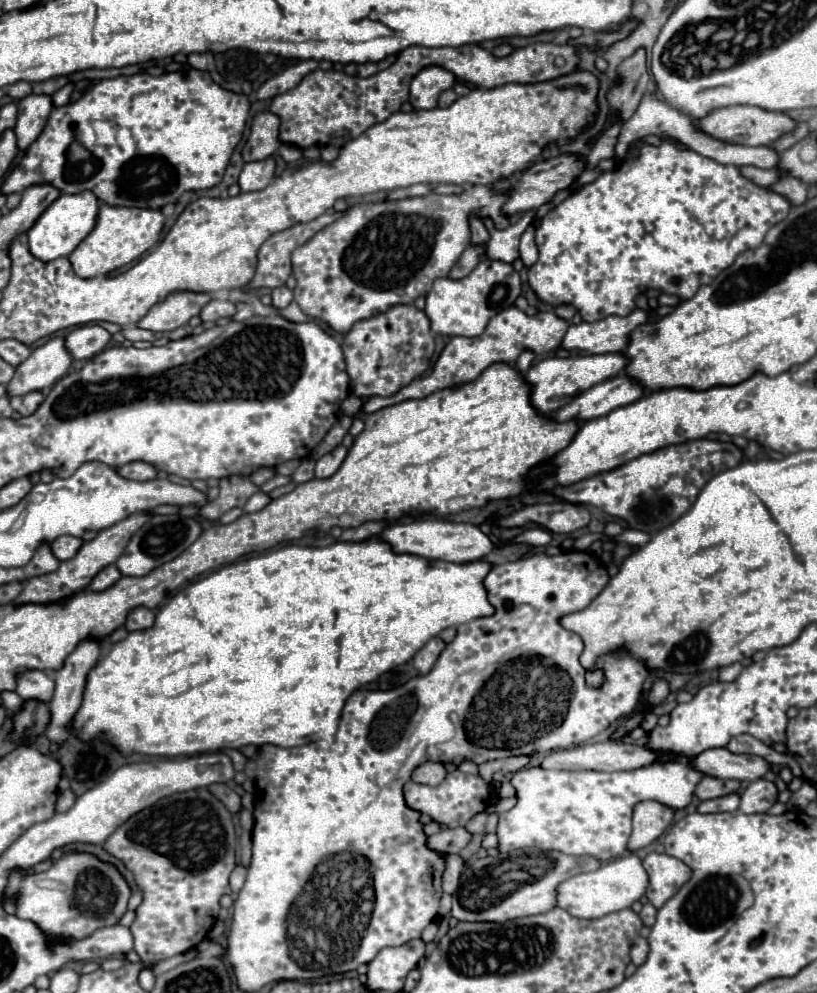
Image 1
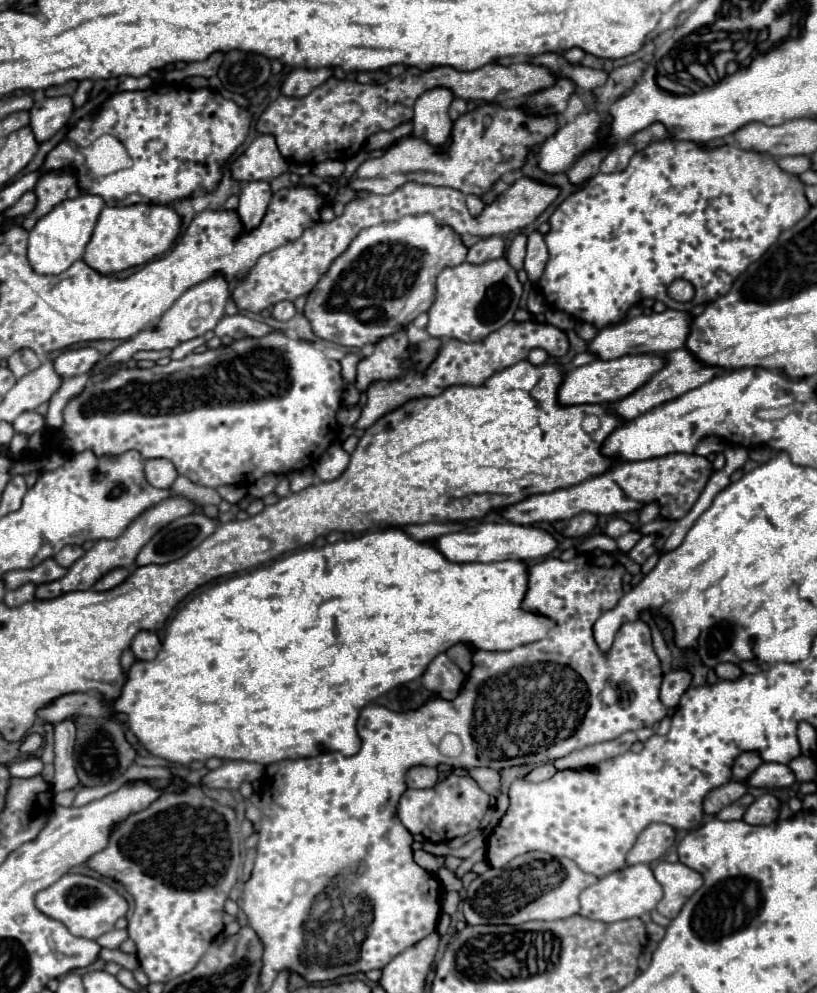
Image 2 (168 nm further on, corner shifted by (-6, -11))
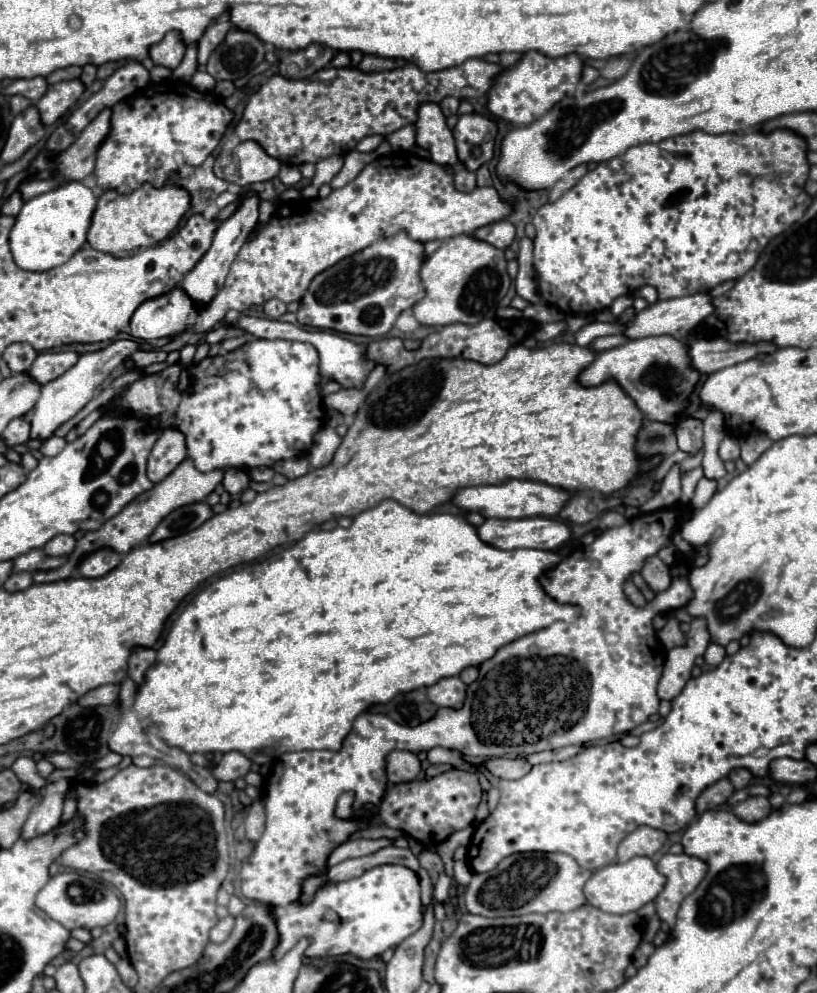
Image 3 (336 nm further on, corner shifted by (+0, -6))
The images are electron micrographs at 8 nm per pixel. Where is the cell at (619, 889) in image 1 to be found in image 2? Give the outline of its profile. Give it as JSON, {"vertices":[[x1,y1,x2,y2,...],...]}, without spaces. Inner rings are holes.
{"vertices":[[647,864,625,866,617,872,603,876,597,884,593,884,581,892,579,916,585,916,589,920,599,920,599,922,619,922,619,920,627,920,627,918,637,918,645,912,651,912,657,906,657,902,661,900,661,896,663,896,663,890]]}

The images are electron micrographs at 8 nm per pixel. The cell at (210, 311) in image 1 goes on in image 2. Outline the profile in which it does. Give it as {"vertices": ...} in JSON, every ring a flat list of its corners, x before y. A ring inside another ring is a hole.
{"vertices":[[233,314,233,316,223,316,219,320,219,324,215,326,215,334,221,338,221,336,231,336,231,338,245,338,245,336,255,336,255,338,261,338,265,334,273,332,271,326,263,324,263,322,257,322,257,320,251,320,243,314]]}

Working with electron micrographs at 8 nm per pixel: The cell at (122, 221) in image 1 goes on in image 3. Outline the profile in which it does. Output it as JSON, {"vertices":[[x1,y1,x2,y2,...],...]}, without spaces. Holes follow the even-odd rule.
{"vertices":[[143,183,133,193,117,193,109,189,99,197,97,209,93,213,91,229,87,233,87,243,93,249,105,253,157,245,177,229,189,205,191,205,189,191,173,183,165,183,163,187,153,187,151,183]]}

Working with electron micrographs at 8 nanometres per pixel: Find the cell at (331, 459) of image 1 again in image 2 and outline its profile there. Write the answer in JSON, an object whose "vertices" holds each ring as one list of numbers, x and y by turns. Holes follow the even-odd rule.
{"vertices":[[333,444,319,460,317,466,317,476,325,482,325,480,335,480,337,476,341,476,341,472,345,472,345,468,349,466,349,454,341,448,341,444]]}

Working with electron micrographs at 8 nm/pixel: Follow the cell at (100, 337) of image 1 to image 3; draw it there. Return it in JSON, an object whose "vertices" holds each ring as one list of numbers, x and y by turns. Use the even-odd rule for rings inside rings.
{"vertices":[[43,351,37,355,29,371,25,371,35,383,47,385,49,381,63,375,69,367,77,363,79,355,73,351]]}

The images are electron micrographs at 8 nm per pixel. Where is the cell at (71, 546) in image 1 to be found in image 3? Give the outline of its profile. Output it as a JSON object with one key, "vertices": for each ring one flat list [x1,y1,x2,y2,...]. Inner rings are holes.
{"vertices":[[57,535,43,547,43,551,47,551,47,555,53,555,53,557,71,555,73,549,75,549,75,539,71,535]]}

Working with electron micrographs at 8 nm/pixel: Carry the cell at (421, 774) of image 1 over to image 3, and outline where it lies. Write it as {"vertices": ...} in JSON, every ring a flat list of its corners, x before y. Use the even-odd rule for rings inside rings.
{"vertices":[[391,751,387,755,387,779,391,783,405,783,413,781,421,773,421,763,415,753,411,751]]}

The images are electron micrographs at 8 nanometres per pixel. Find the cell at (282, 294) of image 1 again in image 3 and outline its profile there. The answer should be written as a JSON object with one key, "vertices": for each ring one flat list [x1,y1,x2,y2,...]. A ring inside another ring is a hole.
{"vertices":[[269,299,269,301,263,305,263,311,265,311,267,317,271,317,271,319,279,319,279,317,287,311,287,307,285,307,285,303,279,301,279,299]]}

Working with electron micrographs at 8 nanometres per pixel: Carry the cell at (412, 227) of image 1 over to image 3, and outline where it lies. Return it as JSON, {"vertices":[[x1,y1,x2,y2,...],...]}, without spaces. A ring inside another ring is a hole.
{"vertices":[[401,231,391,239,379,239,369,249,339,261,311,281,299,303,299,325,367,337,381,337,389,333,399,313,419,301,411,297,421,295,423,291,419,279,423,263,421,255,423,245]]}

